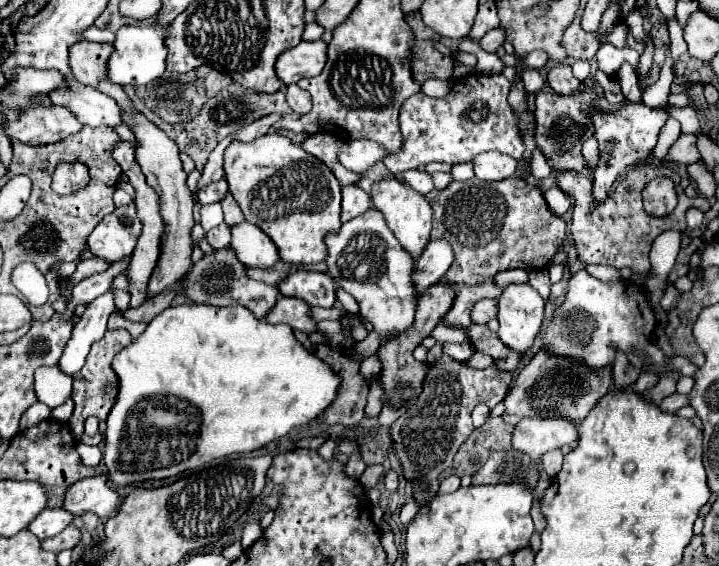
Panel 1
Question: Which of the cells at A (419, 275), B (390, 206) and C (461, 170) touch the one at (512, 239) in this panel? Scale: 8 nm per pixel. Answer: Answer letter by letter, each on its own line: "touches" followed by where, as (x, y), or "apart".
A: touches (452, 253)
B: touches (432, 215)
C: touches (464, 180)

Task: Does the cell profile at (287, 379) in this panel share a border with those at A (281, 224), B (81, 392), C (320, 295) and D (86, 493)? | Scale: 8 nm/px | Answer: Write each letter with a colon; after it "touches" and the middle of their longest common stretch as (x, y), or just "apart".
A: apart
B: touches (116, 377)
C: apart
D: touches (105, 480)

